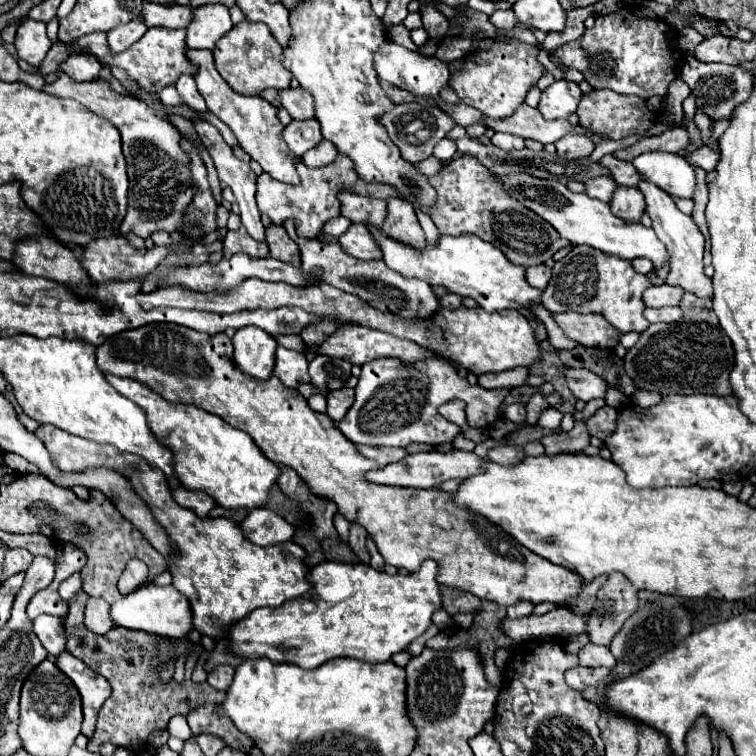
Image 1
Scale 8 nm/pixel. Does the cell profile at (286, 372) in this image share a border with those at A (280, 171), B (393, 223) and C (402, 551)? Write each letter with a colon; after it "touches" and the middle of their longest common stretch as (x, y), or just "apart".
A: apart
B: apart
C: touches (283, 382)

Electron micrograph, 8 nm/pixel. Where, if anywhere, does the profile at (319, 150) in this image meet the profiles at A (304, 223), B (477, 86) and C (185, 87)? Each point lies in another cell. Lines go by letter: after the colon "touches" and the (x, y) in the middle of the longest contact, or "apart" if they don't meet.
A: touches (319, 166)
B: apart
C: apart

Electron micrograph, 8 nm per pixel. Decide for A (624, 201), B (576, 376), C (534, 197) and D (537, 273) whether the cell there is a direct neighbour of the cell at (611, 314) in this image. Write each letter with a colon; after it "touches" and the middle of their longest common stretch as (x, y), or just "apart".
A: apart
B: apart
C: touches (603, 252)
D: touches (549, 280)

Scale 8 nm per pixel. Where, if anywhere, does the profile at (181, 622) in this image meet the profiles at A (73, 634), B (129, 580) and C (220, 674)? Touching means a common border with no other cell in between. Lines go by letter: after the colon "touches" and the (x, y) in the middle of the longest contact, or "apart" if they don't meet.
A: touches (150, 632)
B: touches (135, 589)
C: apart

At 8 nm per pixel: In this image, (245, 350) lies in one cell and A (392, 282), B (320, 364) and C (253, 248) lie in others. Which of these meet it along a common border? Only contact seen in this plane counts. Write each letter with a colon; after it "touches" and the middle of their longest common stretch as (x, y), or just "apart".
A: apart
B: apart
C: apart

